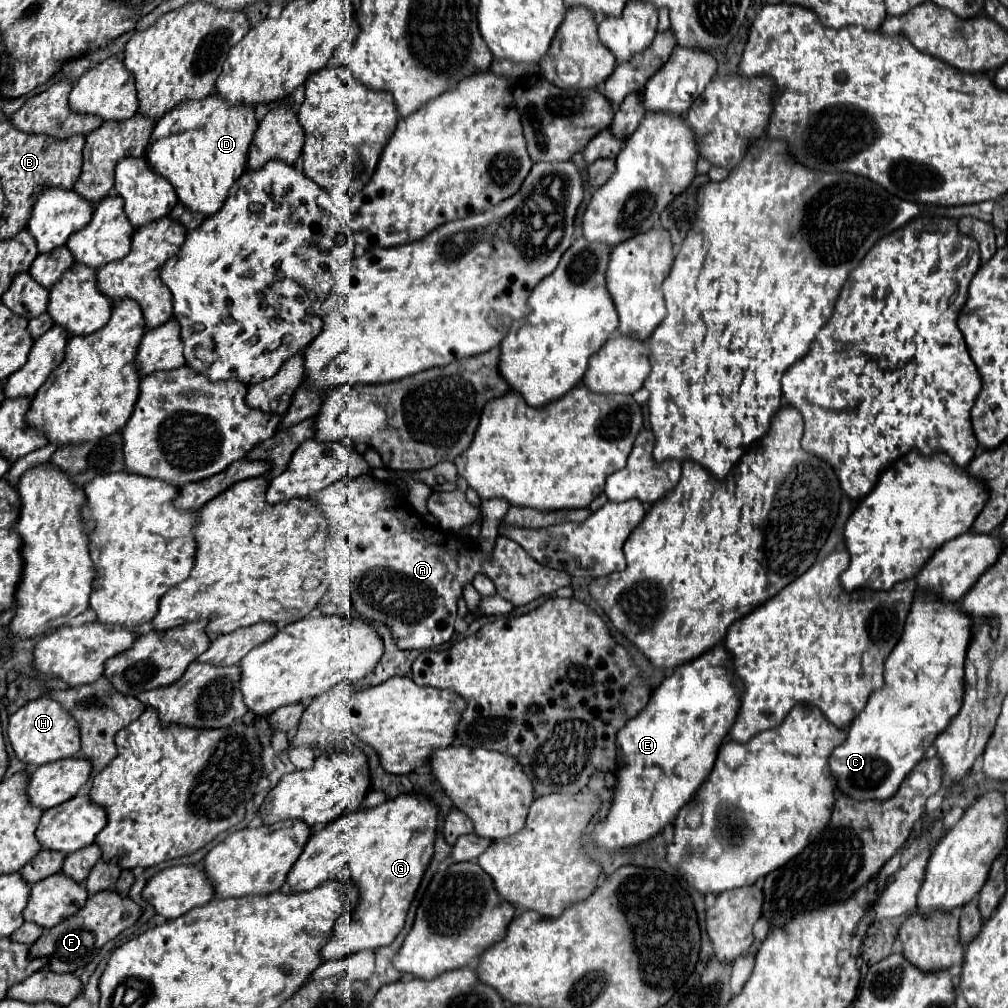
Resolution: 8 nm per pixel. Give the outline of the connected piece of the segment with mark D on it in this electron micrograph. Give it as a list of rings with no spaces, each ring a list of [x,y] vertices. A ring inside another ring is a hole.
[[[209,95],[201,101],[177,105],[167,117],[161,117],[155,123],[145,157],[157,175],[171,181],[183,207],[191,213],[209,217],[221,209],[235,179],[241,177],[255,129],[257,121],[253,105],[231,107],[225,101],[219,101],[217,95]]]

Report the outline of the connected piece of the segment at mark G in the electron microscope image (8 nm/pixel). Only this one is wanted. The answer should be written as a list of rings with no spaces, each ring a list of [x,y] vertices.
[[[399,795],[391,801],[381,803],[375,809],[357,809],[353,813],[341,815],[333,823],[325,825],[319,833],[313,833],[291,867],[285,885],[291,893],[311,891],[323,883],[331,881],[351,881],[357,887],[357,905],[351,913],[345,913],[343,919],[337,921],[335,933],[331,941],[321,949],[323,961],[343,959],[351,953],[359,951],[375,951],[379,947],[387,947],[393,943],[397,933],[405,925],[407,909],[413,901],[413,895],[421,883],[421,877],[433,857],[433,841],[435,841],[435,827],[437,827],[437,807],[427,797],[419,795]]]

